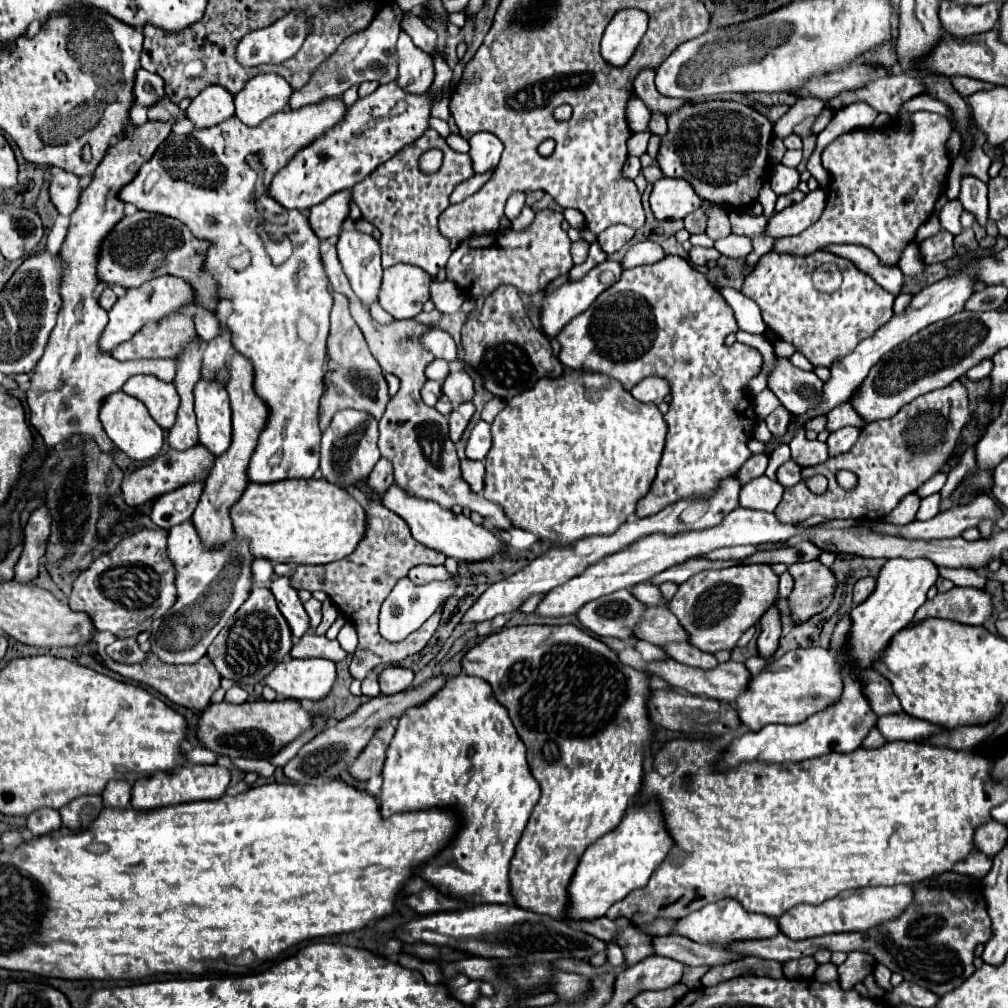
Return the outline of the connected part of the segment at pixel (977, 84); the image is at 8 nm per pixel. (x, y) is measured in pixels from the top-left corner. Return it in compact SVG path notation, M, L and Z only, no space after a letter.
M955 76L955 78L951 78L951 84L953 84L955 92L961 94L961 98L967 98L969 94L975 94L979 90L993 88L993 84L987 84L987 82L981 82L981 80L973 80L973 78L967 78L967 76Z

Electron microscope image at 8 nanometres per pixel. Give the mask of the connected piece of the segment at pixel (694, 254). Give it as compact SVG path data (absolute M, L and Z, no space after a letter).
M693 248L689 252L689 260L695 264L695 266L703 266L707 264L709 260L717 260L719 258L719 252L715 248Z

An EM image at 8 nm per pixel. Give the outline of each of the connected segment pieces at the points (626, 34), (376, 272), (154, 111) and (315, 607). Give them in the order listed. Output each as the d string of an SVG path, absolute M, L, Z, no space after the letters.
M639 8L619 10L603 34L601 42L603 60L617 68L627 66L645 32L647 32L645 12L639 12Z
M343 230L337 242L337 256L349 278L351 290L361 298L365 306L377 300L381 284L381 250L379 244L359 230Z
M167 98L163 102L157 102L157 106L151 106L149 110L149 118L153 120L183 120L185 112L179 110L177 104L171 104Z
M311 598L311 600L307 600L303 604L303 608L305 608L305 612L307 612L309 620L311 620L311 632L313 632L319 626L319 622L321 622L321 602Z

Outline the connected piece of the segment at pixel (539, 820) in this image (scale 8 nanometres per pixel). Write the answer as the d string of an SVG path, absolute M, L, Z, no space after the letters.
M571 624L503 628L475 644L463 656L461 668L467 676L489 682L497 702L507 708L527 748L529 770L541 786L541 798L511 860L509 882L515 906L561 918L567 908L567 884L575 874L579 858L597 838L617 828L639 792L643 744L653 736L645 706L649 700L649 678L641 670L623 666L611 648Z

